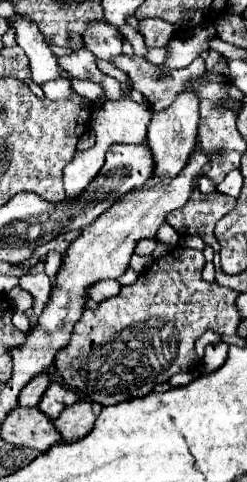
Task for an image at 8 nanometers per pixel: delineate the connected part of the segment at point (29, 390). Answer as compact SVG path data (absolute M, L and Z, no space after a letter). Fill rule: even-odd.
M40 374L36 378L32 378L20 392L18 396L18 406L36 406L44 394L44 390L48 388L50 378L46 374Z

